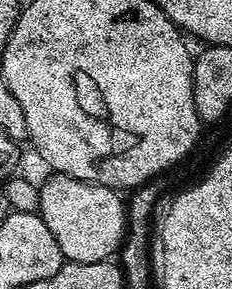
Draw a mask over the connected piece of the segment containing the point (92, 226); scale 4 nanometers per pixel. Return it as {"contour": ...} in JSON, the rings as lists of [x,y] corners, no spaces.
{"contour":[[[66,173],[49,175],[39,188],[39,216],[47,223],[47,231],[55,235],[66,261],[99,263],[110,260],[120,250],[127,228],[127,205],[118,190],[80,181]]]}

